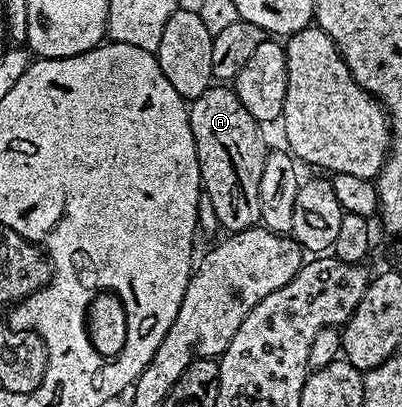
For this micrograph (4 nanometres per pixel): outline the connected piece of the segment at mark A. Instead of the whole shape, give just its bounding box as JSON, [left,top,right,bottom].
[189,86,268,233]

